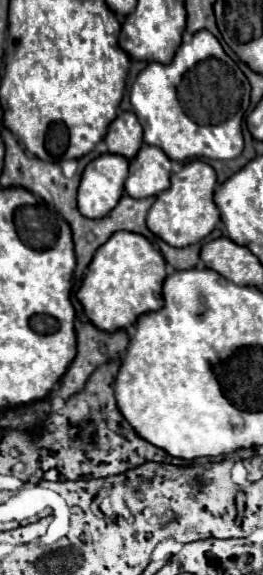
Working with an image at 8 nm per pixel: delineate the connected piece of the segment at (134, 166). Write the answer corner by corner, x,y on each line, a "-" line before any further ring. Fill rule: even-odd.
143,144
135,158
129,160
129,178
125,182
125,190
131,198
147,198
155,196
169,188
171,160
167,154
157,148

